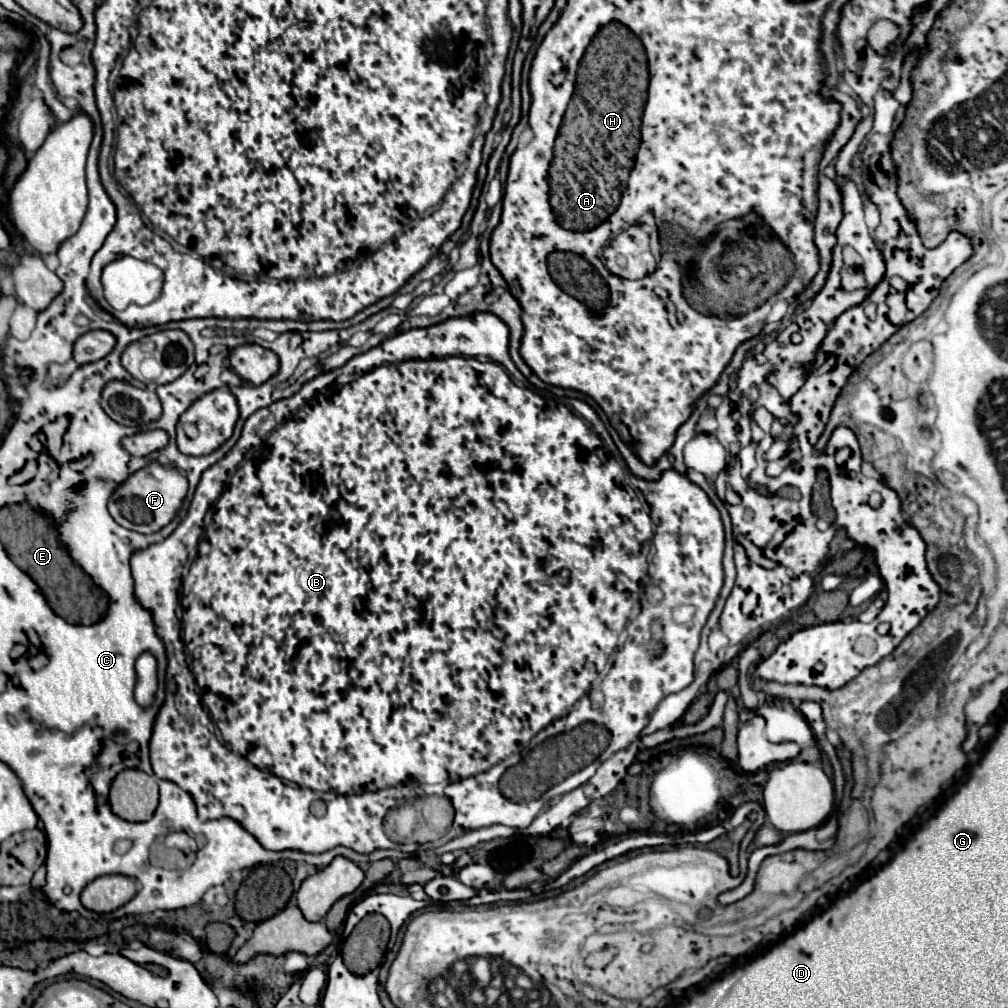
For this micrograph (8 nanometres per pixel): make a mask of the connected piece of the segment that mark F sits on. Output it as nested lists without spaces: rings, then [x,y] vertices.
[[[153,461],[151,465],[145,465],[143,469],[135,471],[131,477],[127,477],[115,489],[115,493],[111,493],[107,507],[109,507],[111,517],[121,527],[137,531],[137,533],[157,533],[181,509],[185,495],[187,495],[185,475],[181,475],[177,469],[165,469],[161,463]]]

